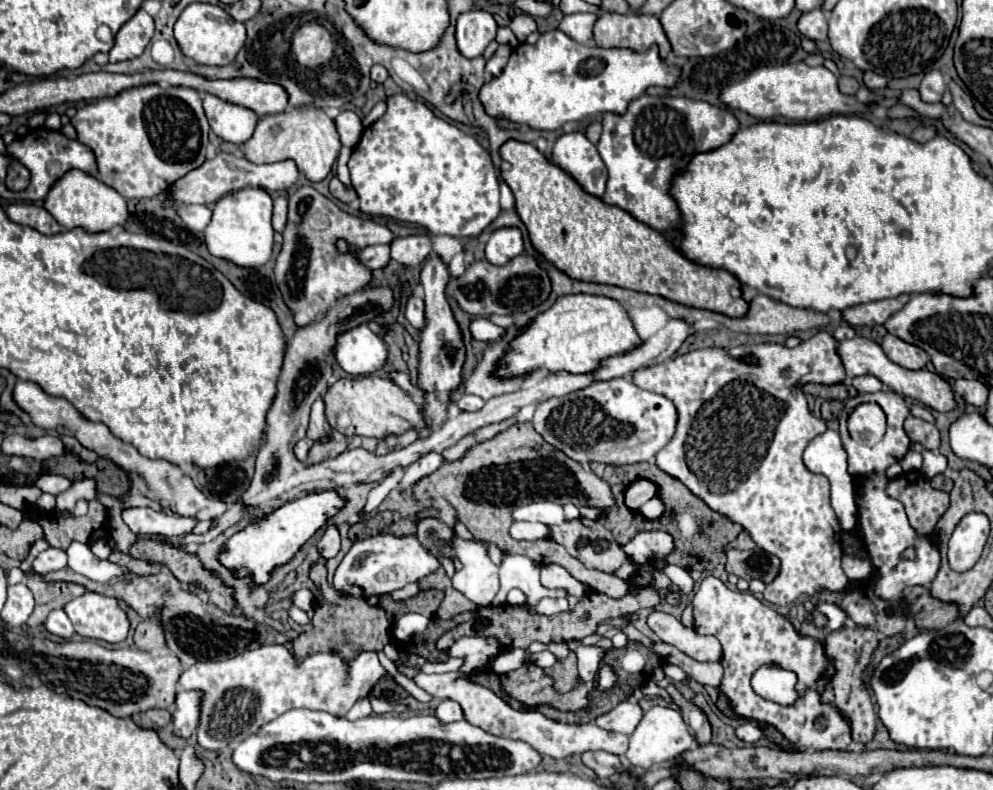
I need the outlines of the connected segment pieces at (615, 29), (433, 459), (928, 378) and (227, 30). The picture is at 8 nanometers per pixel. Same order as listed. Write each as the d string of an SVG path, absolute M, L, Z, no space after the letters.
M603 12L595 22L593 38L601 48L629 48L633 52L647 52L657 44L663 60L671 52L671 44L657 16Z
M427 452L427 454L423 454L419 460L415 460L405 470L405 476L403 476L403 482L401 482L401 490L411 490L413 482L417 482L419 478L435 472L441 464L443 464L443 456L439 452Z
M855 336L851 340L843 340L839 342L839 356L843 360L843 366L845 366L845 372L849 378L855 378L855 376L863 376L863 374L873 374L877 376L883 384L887 384L893 392L901 394L901 396L909 396L909 398L915 398L919 400L921 404L925 404L927 408L933 408L937 412L951 412L957 408L957 402L955 402L955 394L953 394L953 388L949 386L949 382L941 376L941 374L935 374L927 368L919 368L919 370L907 370L895 362L891 362L883 348L875 342L875 340L869 340L869 338L861 338L861 336Z
M197 2L197 4L189 4L181 12L179 20L175 22L175 40L181 52L187 58L193 58L197 64L225 66L235 60L241 44L245 44L245 26L233 20L223 8Z

